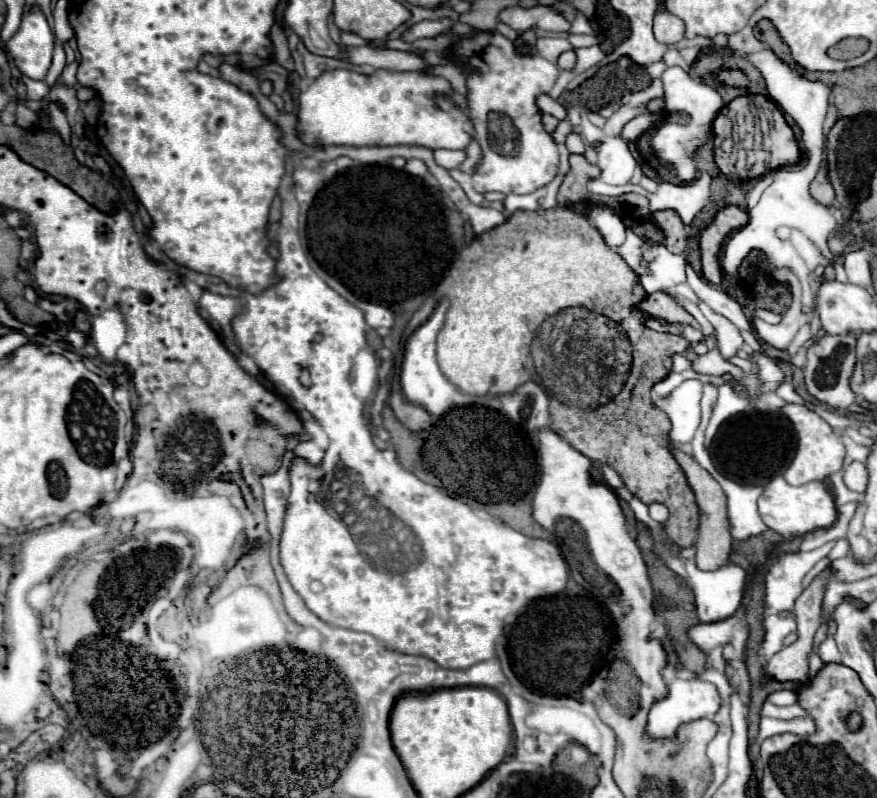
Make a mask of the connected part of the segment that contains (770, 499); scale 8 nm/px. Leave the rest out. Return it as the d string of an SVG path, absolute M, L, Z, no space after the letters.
M774 476L766 486L758 500L760 516L768 528L782 534L784 538L794 538L816 528L828 528L836 520L834 498L826 490L822 482L808 482L802 486L790 486L782 476Z

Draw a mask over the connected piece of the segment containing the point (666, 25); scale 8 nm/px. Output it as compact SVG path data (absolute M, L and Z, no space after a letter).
M658 12L654 18L654 36L662 44L676 44L684 38L684 22L670 12Z

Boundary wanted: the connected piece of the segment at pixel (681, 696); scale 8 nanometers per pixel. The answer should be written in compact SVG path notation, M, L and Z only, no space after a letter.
M698 678L692 680L674 680L670 682L670 694L664 700L654 702L650 714L648 714L648 726L646 732L654 738L670 738L674 736L676 728L682 722L690 722L696 718L708 718L714 716L722 706L722 698L712 682L704 682Z

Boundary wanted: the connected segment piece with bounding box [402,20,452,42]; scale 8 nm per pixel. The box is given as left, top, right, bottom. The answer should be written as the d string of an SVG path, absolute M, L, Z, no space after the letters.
M424 20L414 24L410 30L406 30L402 34L404 40L418 40L418 38L428 38L428 36L436 36L440 32L446 32L452 26L450 20Z

